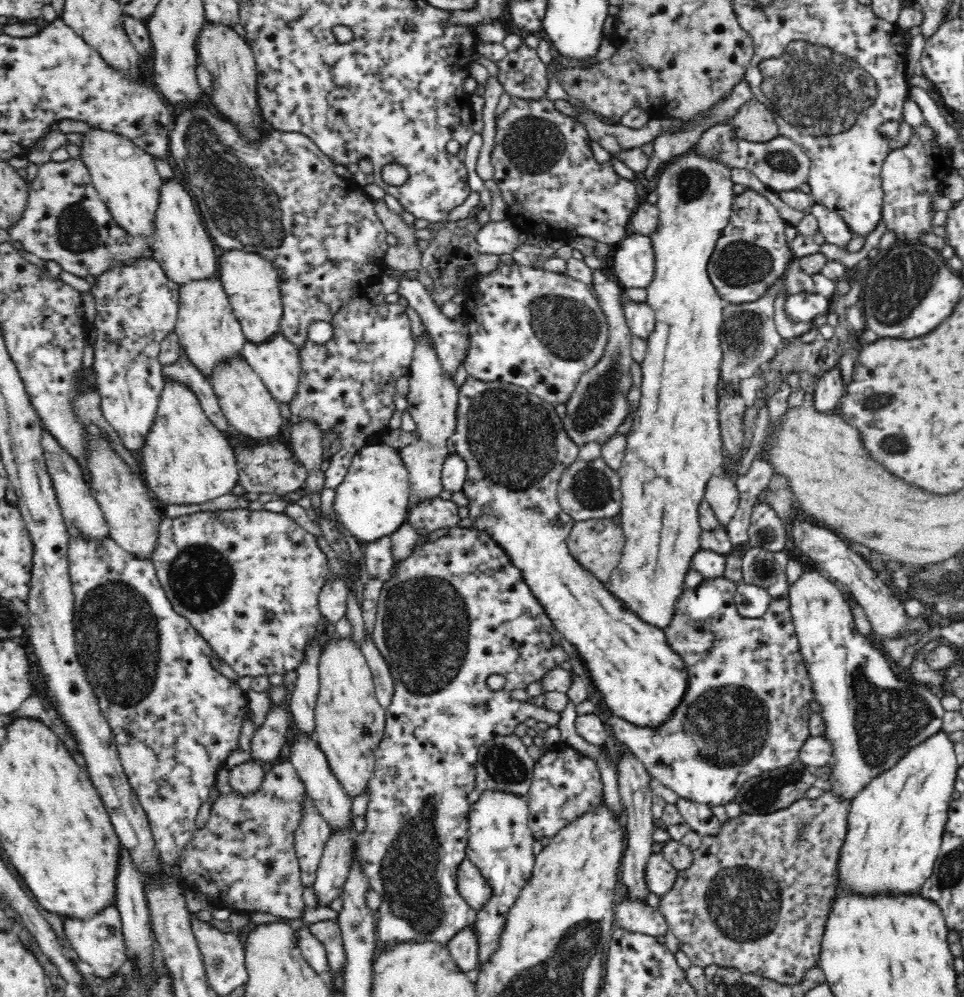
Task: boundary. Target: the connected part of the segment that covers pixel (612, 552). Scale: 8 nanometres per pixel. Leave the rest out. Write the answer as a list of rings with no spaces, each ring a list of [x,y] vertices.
[[[594,518],[576,521],[567,538],[567,548],[571,556],[588,570],[598,581],[606,584],[621,560],[625,546],[622,527],[611,518]]]

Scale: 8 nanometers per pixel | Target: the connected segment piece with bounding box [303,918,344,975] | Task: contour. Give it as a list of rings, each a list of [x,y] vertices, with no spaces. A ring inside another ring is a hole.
[[[337,918],[310,924],[304,923],[303,928],[306,929],[306,927],[310,935],[316,937],[326,947],[333,975],[338,974],[338,970],[344,964],[344,949]]]

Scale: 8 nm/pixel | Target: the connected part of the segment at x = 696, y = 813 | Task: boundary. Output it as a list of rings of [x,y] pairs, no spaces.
[[[680,798],[677,807],[683,820],[686,820],[692,831],[701,837],[718,836],[722,832],[724,824],[720,823],[720,819],[709,805]]]

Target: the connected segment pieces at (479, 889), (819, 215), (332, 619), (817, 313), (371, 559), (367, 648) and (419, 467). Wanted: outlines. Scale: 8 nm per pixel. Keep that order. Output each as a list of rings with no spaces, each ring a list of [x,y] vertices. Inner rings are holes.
[[[465,856],[456,867],[454,876],[460,896],[473,910],[480,908],[490,892],[488,883],[485,882],[485,878],[479,868]]]
[[[824,203],[812,204],[810,214],[817,218],[819,231],[825,236],[826,241],[843,247],[852,239],[852,233],[848,231],[844,219],[836,211],[828,209]]]
[[[331,577],[327,587],[319,594],[319,612],[330,624],[336,625],[346,615],[348,594],[346,584]]]
[[[798,292],[789,296],[785,302],[788,316],[799,322],[812,322],[815,318],[828,315],[831,310],[829,298],[816,292]]]
[[[390,537],[362,546],[361,550],[366,559],[364,564],[366,565],[366,574],[370,577],[370,582],[374,582],[374,580],[384,582],[390,578],[396,564],[394,546]]]
[[[370,637],[364,638],[360,649],[366,659],[368,668],[371,670],[378,702],[387,709],[391,705],[394,693],[393,679],[388,670],[388,663],[386,663]]]
[[[421,338],[413,351],[408,375],[407,410],[416,423],[419,437],[413,445],[398,450],[398,455],[409,472],[410,498],[438,496],[444,489],[444,459],[450,453],[446,447],[446,440],[454,434],[457,425],[459,390],[452,379],[444,379],[444,375],[440,374],[440,363],[436,361],[431,348],[422,342]]]

